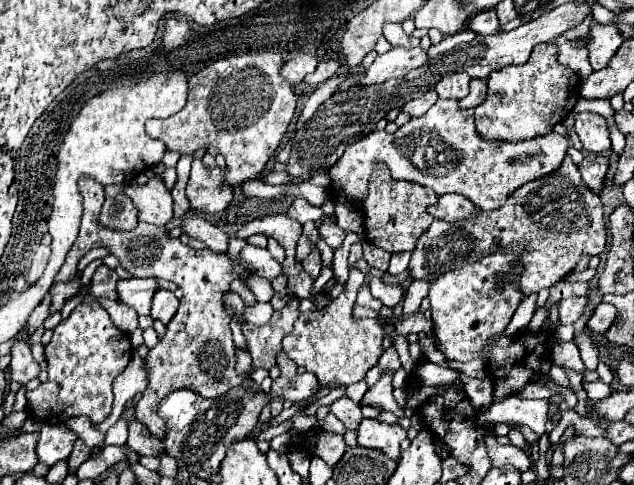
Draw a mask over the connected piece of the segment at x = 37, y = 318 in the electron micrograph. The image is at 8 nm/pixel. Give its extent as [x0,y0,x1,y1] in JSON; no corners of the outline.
[26,294,50,334]

